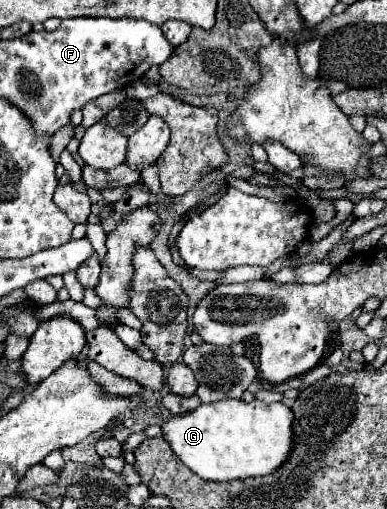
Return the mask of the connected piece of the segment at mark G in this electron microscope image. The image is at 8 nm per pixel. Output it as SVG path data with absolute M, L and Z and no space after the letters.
M223 399L215 403L201 403L197 409L185 415L171 415L163 421L163 439L171 445L173 453L201 479L205 481L233 481L257 475L273 473L291 451L291 423L293 411L283 403L263 403L253 399L245 403L243 399Z

